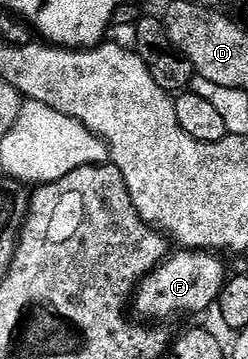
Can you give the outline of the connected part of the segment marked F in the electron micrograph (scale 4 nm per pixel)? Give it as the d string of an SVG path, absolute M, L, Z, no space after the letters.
M176 250L137 284L134 293L134 312L141 321L164 322L183 312L204 312L215 305L224 289L224 264L215 252L203 250Z

